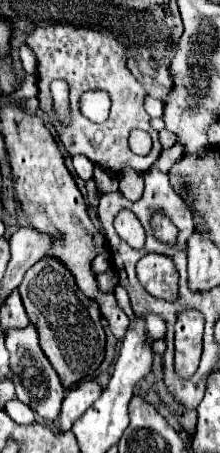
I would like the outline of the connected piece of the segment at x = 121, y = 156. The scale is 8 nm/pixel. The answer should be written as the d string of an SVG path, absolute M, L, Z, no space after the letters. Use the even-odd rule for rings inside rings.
M50 25L50 27L38 27L26 43L34 49L38 57L38 101L40 107L50 115L50 123L56 127L66 151L70 155L86 155L94 165L100 165L112 173L120 173L122 167L134 167L138 173L144 173L154 165L154 161L160 155L160 143L158 143L158 131L154 131L148 125L148 113L144 111L144 97L146 91L142 85L132 77L132 73L126 69L124 59L126 51L124 47L108 33L100 33L94 29L74 27L74 25ZM54 79L64 79L70 87L70 109L72 109L72 121L70 125L62 125L54 115L51 108L51 94L48 85ZM102 89L110 95L112 107L110 115L104 123L92 123L80 113L80 97L86 91ZM132 129L144 129L152 137L152 151L146 157L134 155L128 147L128 135Z

